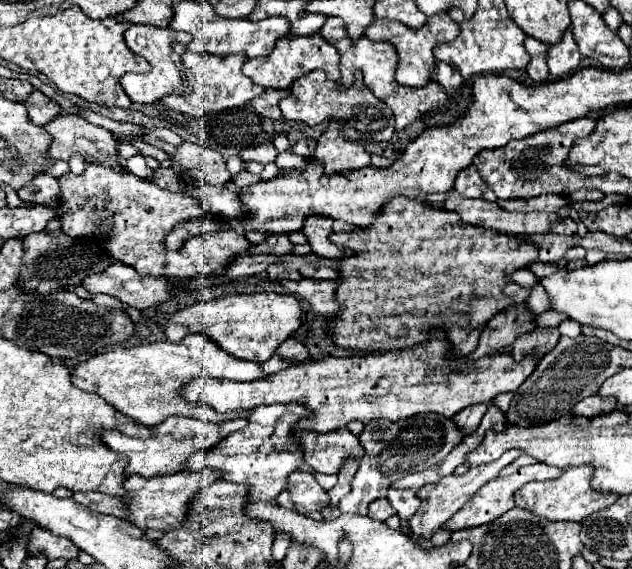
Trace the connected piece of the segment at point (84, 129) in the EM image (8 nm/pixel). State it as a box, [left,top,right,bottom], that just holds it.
[44,114,122,168]

